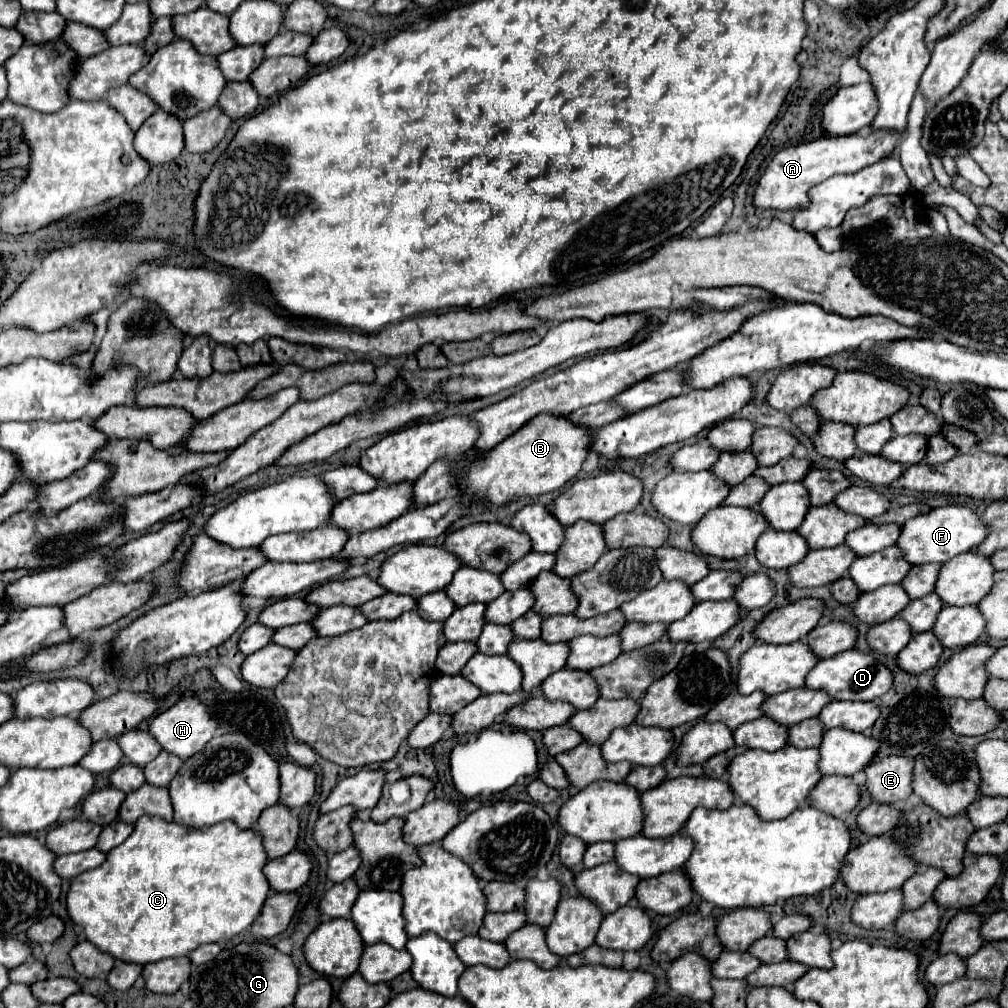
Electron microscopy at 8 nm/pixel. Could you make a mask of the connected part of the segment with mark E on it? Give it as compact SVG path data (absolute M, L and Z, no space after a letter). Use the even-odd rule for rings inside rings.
M888 756L882 760L874 760L866 768L866 788L876 802L902 802L912 794L912 770L914 762L906 756Z

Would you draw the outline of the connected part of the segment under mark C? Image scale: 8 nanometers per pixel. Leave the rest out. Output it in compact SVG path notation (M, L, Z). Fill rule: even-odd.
M142 816L136 822L134 832L130 834L130 838L126 838L126 842L122 842L120 846L116 846L114 850L108 852L108 858L102 866L92 868L82 872L80 876L76 876L70 884L70 892L68 892L68 912L74 924L84 926L86 930L86 940L94 942L100 950L110 952L116 960L122 962L138 962L138 964L148 964L148 962L158 962L162 958L176 958L176 956L188 956L192 950L196 950L202 944L208 942L224 942L234 938L236 934L240 934L242 930L250 928L252 922L260 916L260 910L266 902L266 896L270 892L270 884L262 872L264 864L268 862L266 850L262 846L262 834L258 834L258 830L244 830L240 828L234 820L224 820L218 822L218 826L202 826L202 830L198 828L188 828L176 822L166 822L162 818L154 818L154 816Z

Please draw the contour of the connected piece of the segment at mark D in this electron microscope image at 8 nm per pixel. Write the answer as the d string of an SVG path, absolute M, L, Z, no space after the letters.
M852 648L832 658L820 660L820 664L808 674L806 686L826 690L834 700L876 700L892 688L892 680L892 670L886 664L878 662L874 656L866 652Z

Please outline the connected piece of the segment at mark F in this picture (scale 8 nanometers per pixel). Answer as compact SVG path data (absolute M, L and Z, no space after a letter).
M942 506L934 508L918 518L912 518L902 526L902 536L898 540L898 548L906 554L906 560L912 564L926 564L926 562L948 562L954 556L978 546L990 526L980 520L980 516L970 510L968 506Z

